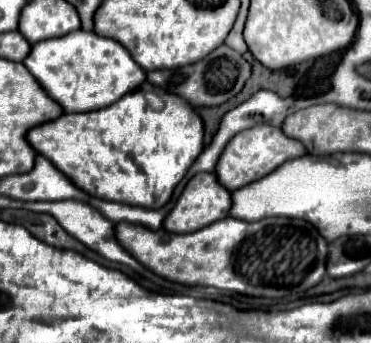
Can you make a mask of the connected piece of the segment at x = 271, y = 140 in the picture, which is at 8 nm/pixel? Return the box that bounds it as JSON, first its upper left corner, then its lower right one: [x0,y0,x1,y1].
[215,125,305,191]

